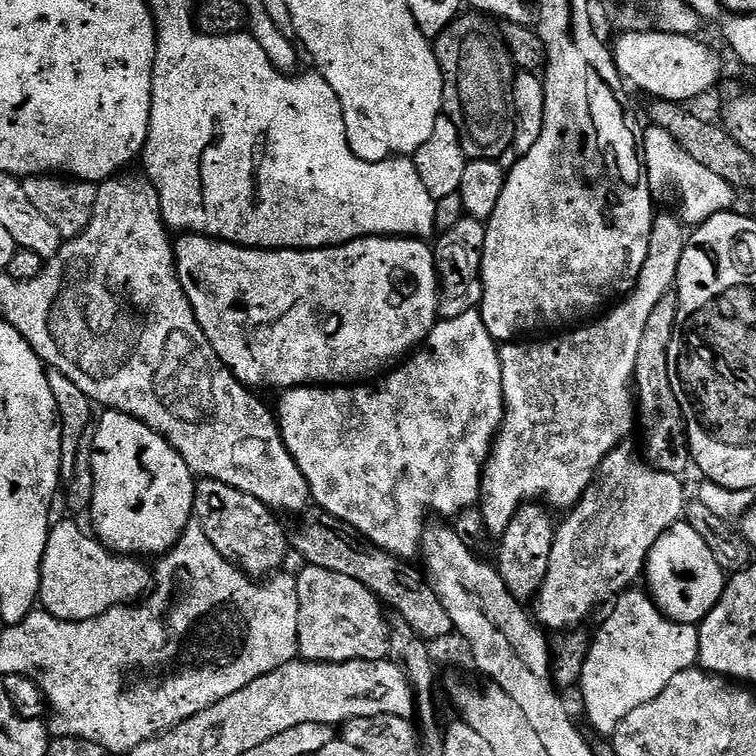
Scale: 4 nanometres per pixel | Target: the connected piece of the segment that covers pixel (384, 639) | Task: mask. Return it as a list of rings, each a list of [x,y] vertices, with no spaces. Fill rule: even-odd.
[[[311,566],[301,567],[296,576],[298,586],[298,653],[314,662],[350,662],[351,660],[382,660],[388,654],[389,621],[384,621],[385,605],[362,582]]]

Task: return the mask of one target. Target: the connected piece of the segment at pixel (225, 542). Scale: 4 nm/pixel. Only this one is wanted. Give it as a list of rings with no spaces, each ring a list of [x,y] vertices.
[[[197,479],[196,497],[192,507],[194,518],[206,530],[206,538],[218,550],[218,554],[239,566],[245,573],[255,574],[260,578],[268,578],[279,573],[280,568],[290,556],[290,536],[284,533],[279,524],[277,513],[267,508],[258,498],[238,490],[234,486],[226,486],[226,482]]]

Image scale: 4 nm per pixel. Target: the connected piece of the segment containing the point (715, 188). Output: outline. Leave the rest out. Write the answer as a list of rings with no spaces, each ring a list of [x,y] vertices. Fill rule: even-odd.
[[[648,126],[642,132],[642,159],[644,161],[644,171],[648,173],[648,185],[652,187],[653,193],[660,194],[667,188],[673,188],[676,196],[680,199],[680,209],[678,215],[685,225],[699,226],[704,224],[714,214],[733,211],[737,207],[737,189],[732,187],[726,178],[718,178],[706,166],[701,166],[699,162],[694,162],[678,142],[666,130],[655,126]]]

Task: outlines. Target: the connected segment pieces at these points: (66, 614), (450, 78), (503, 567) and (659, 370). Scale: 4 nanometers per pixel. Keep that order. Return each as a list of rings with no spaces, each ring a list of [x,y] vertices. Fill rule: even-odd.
[[[72,520],[51,525],[40,571],[39,607],[59,620],[89,620],[106,610],[131,604],[149,595],[154,572],[132,554],[113,552],[95,535],[83,532]]]
[[[461,14],[435,37],[434,47],[438,66],[444,75],[444,111],[458,126],[460,145],[469,160],[499,161],[500,156],[509,155],[512,139],[516,133],[516,117],[512,111],[512,83],[517,67],[504,41],[498,35],[498,28],[487,15]]]
[[[525,502],[517,508],[514,518],[498,537],[500,549],[496,552],[494,567],[500,573],[502,582],[514,594],[514,598],[521,602],[528,602],[540,591],[542,582],[550,570],[550,550],[554,546],[557,525],[552,524],[553,513],[543,503]]]
[[[675,295],[662,297],[651,311],[650,319],[646,321],[646,330],[642,330],[634,377],[634,396],[638,401],[638,428],[640,426],[644,431],[643,459],[651,468],[656,468],[659,472],[668,472],[672,476],[684,474],[692,464],[692,451],[688,448],[688,428],[684,424],[678,398],[674,398],[674,386],[670,386],[668,347],[674,338],[677,318]]]

